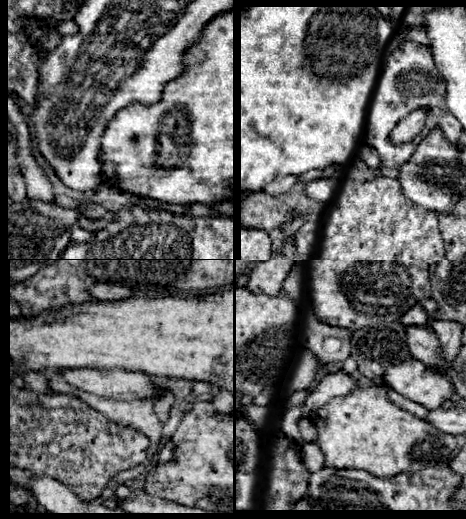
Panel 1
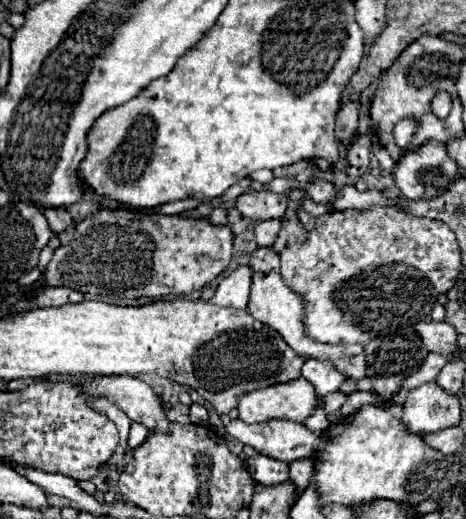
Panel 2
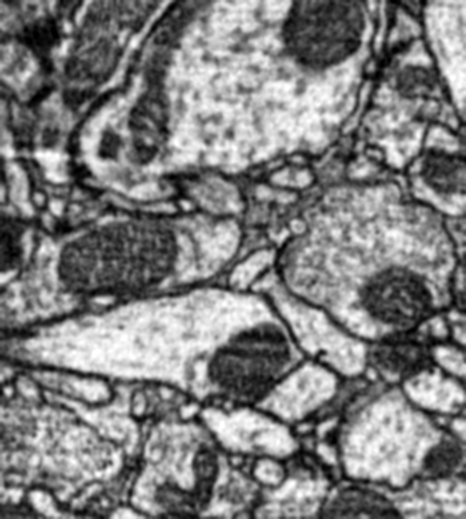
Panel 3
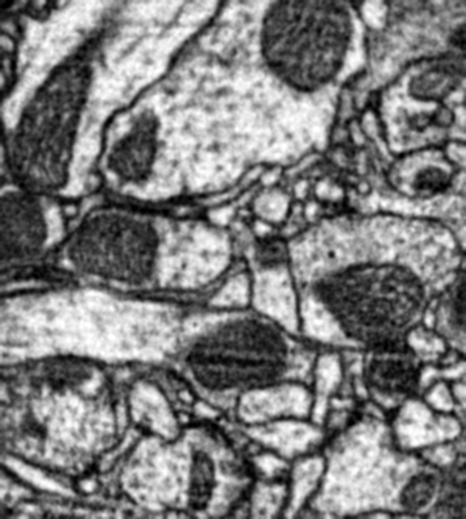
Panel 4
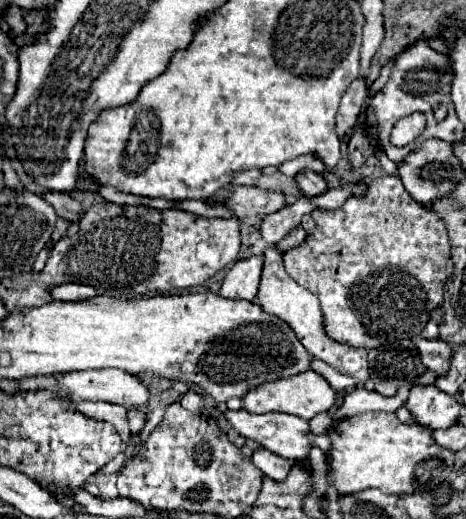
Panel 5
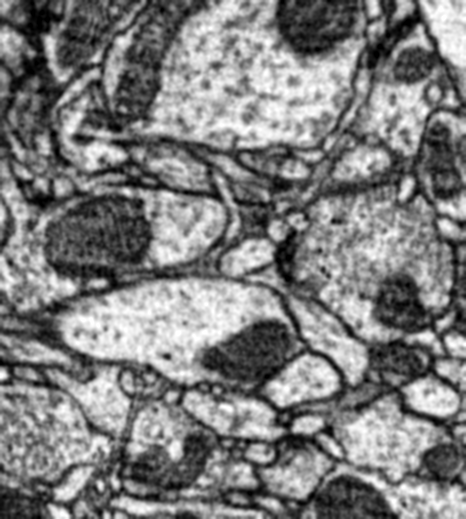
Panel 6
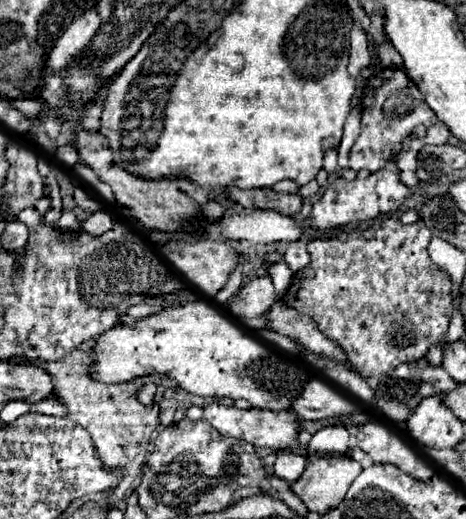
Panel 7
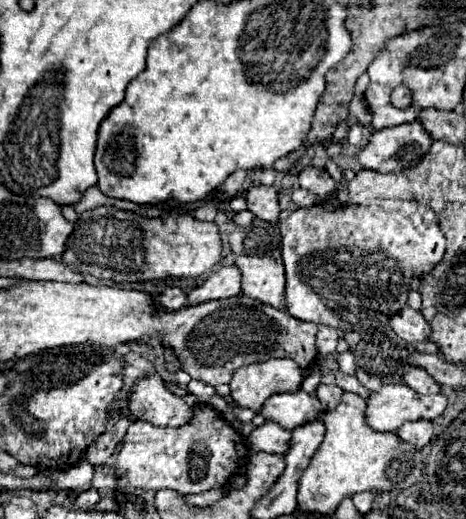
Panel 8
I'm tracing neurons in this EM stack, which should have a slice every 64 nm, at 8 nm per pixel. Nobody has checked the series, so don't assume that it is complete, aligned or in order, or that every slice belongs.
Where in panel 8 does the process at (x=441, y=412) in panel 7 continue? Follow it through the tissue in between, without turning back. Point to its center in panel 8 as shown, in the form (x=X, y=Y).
(x=388, y=411)

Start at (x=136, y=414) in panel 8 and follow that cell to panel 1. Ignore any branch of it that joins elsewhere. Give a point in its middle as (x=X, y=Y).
(x=118, y=384)

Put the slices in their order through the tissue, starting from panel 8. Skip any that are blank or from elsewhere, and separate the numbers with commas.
8, 4, 2, 5, 1, 3, 6, 7

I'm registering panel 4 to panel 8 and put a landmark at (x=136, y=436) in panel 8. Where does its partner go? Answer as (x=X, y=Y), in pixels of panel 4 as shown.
(x=142, y=452)

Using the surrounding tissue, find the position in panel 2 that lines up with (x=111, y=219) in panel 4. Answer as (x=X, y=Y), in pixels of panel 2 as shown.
(x=103, y=230)

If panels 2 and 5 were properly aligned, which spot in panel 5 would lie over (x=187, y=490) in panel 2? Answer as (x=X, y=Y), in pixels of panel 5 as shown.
(x=185, y=482)

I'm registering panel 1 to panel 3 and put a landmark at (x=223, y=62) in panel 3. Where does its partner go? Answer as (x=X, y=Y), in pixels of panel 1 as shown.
(x=256, y=72)

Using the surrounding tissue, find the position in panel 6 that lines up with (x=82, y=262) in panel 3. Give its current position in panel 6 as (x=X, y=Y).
(x=63, y=240)

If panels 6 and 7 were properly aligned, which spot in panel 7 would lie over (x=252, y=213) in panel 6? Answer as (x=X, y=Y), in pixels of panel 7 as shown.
(x=253, y=257)

